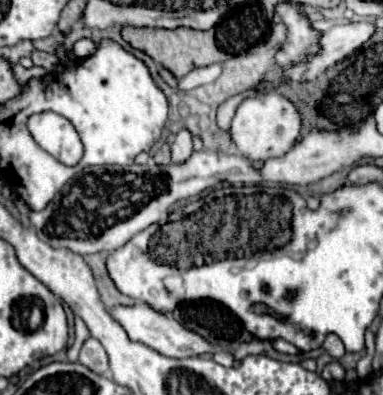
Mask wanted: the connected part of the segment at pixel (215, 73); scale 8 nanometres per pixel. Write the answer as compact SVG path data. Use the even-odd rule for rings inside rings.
M212 64L212 66L206 66L206 68L194 68L192 72L188 72L180 82L178 82L178 90L192 90L196 86L202 86L202 84L208 84L208 82L214 82L222 72L222 66L220 64Z

